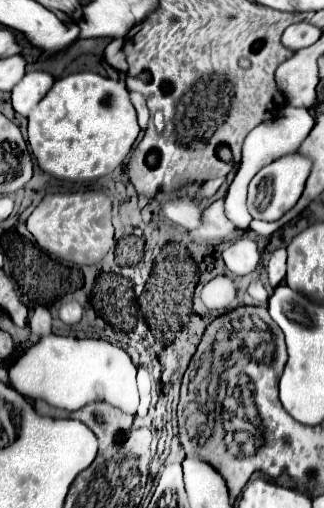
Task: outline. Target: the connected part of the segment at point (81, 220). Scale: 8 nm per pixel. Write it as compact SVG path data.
M100 191L46 195L28 217L28 231L34 235L42 251L46 251L52 259L64 259L76 265L94 265L102 261L104 255L116 245L112 225L112 201Z

